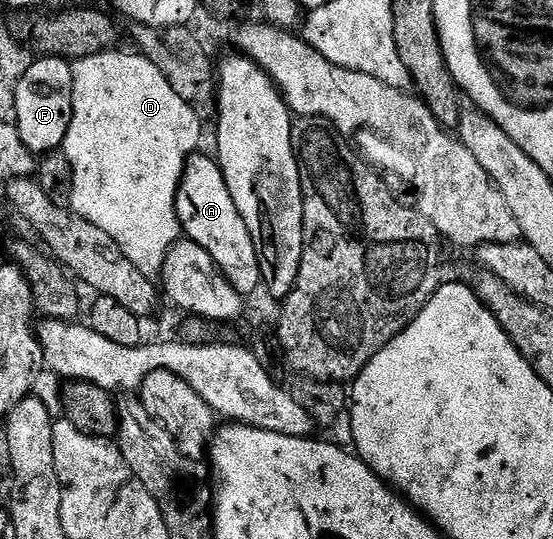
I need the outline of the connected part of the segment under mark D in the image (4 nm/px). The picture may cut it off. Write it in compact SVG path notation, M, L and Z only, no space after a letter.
M119 49L107 50L105 54L81 58L72 67L74 76L72 119L62 147L65 156L70 160L72 169L71 209L75 210L78 216L90 220L90 224L98 224L98 228L102 228L102 232L106 232L106 236L110 236L110 240L114 240L114 244L118 244L118 248L126 252L126 260L130 260L130 264L134 264L138 272L142 272L147 278L156 280L164 273L164 261L170 248L182 238L180 221L176 215L176 193L180 187L180 178L184 174L185 164L193 154L197 153L199 146L196 145L200 142L202 119L200 115L193 112L190 104L186 104L186 100L182 100L182 96L178 96L178 92L174 92L174 88L170 88L166 76L162 76L162 72L158 72L158 68L154 68L154 64L150 64L150 60L146 60L143 54L139 52L120 53Z

